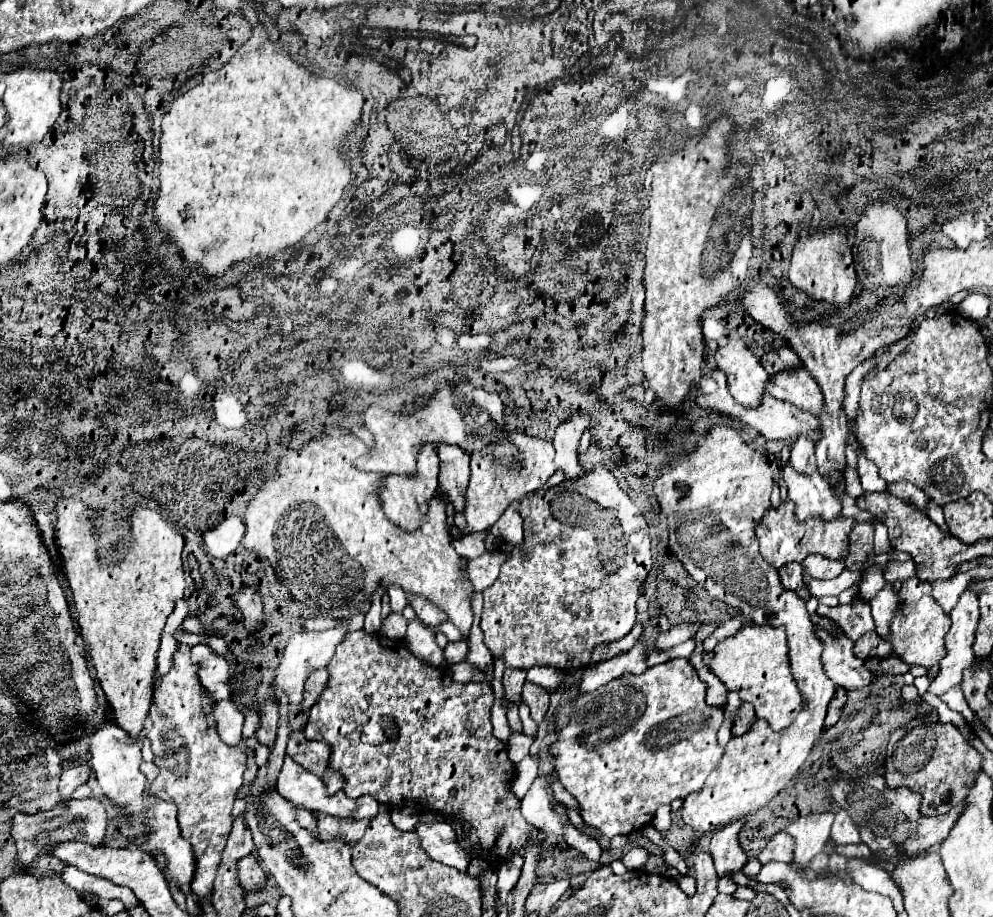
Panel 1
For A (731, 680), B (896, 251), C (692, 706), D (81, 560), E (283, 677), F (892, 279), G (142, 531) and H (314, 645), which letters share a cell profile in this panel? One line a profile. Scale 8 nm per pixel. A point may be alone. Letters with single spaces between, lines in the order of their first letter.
A
B F
C
D G
E H

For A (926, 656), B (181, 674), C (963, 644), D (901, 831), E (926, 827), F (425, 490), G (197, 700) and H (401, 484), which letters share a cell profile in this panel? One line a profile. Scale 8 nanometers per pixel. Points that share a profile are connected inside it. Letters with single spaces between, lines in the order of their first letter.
A
B G
C
D
E
F H

